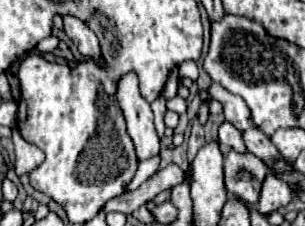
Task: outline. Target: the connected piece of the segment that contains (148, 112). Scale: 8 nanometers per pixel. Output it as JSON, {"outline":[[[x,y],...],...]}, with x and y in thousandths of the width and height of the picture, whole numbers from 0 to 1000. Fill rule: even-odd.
{"outline":[[[413,323],[380,367],[380,438],[420,544],[420,597],[446,642],[452,704],[492,704],[525,677],[525,624],[505,580],[505,509],[492,456],[459,420],[452,332]]]}

